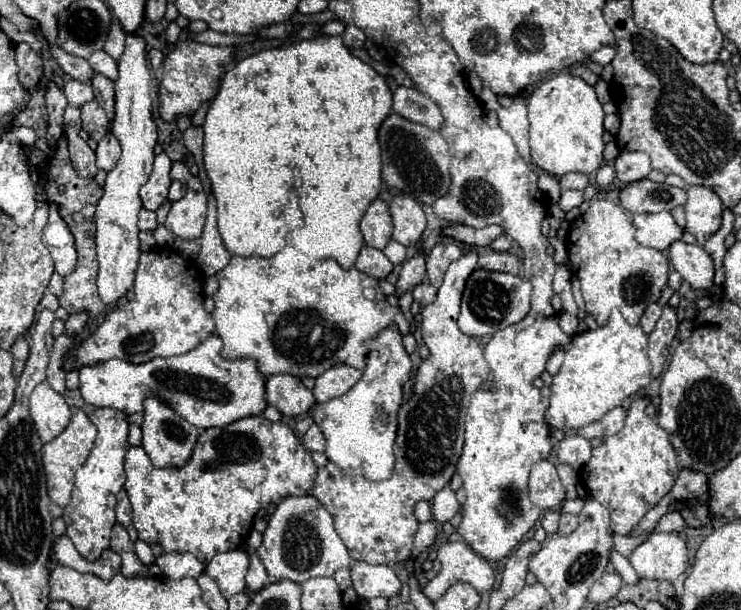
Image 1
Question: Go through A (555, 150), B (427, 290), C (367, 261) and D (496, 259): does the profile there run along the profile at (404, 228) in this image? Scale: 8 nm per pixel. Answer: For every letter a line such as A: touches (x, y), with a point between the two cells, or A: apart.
A: apart
B: apart
C: apart
D: apart

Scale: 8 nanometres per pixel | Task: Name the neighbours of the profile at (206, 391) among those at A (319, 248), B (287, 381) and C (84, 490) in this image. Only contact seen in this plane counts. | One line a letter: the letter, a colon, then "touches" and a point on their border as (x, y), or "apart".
A: touches (237, 358)
B: touches (265, 391)
C: touches (112, 408)

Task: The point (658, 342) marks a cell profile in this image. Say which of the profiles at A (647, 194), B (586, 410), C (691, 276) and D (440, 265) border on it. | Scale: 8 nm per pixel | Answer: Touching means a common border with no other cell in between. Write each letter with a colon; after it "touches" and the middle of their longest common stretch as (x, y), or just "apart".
A: apart
B: touches (648, 356)
C: apart
D: apart

